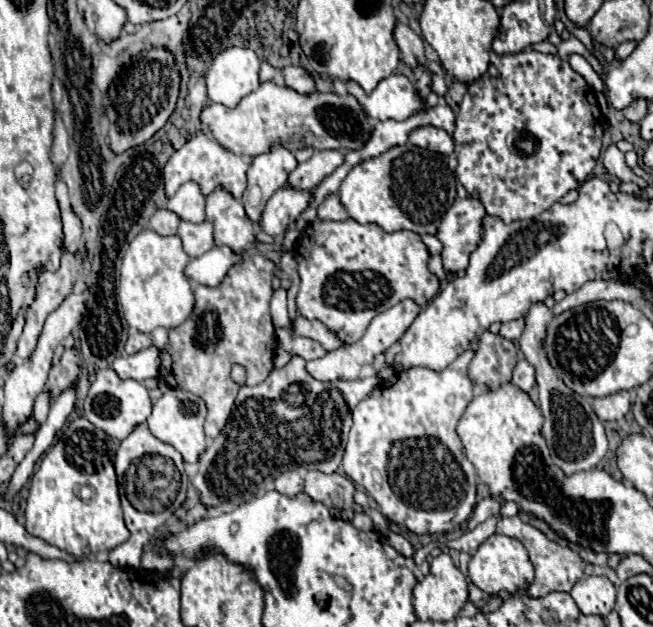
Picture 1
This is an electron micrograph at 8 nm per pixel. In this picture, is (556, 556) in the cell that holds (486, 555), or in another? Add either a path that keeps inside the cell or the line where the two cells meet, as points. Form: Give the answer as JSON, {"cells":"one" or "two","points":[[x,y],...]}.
{"cells":"two","points":[[497,534],[511,535],[513,538],[521,541],[528,552],[530,561],[535,569],[535,577],[533,583],[524,593]]}

